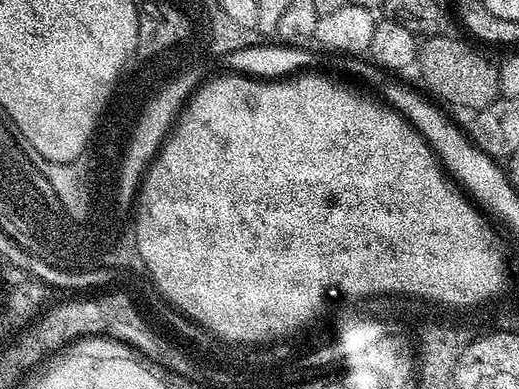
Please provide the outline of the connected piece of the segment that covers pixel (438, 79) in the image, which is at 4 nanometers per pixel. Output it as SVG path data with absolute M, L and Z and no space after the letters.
M432 35L428 42L420 45L420 75L423 84L428 84L428 89L433 93L433 98L441 97L452 105L472 105L473 110L484 109L491 101L496 100L500 93L500 74L497 66L491 65L476 49L467 45L467 40L459 41L456 37L444 37L445 35Z

